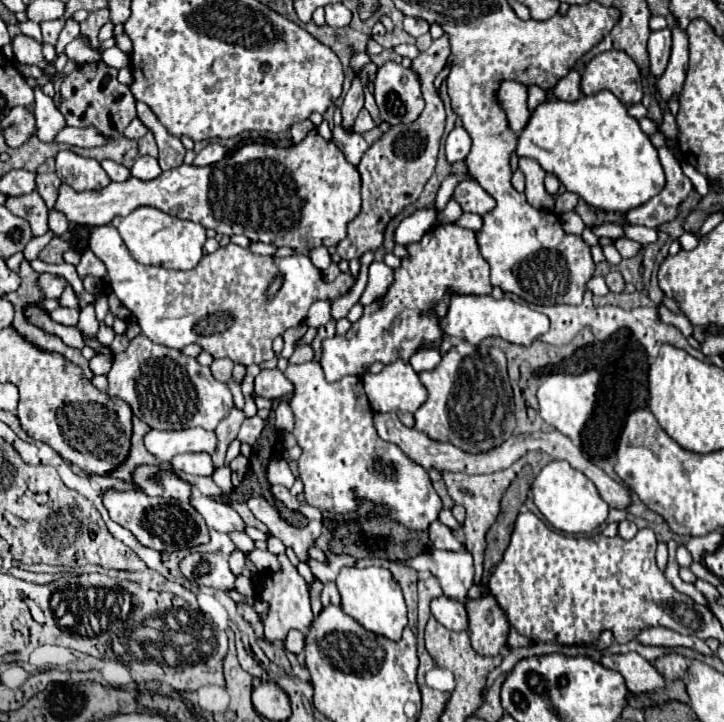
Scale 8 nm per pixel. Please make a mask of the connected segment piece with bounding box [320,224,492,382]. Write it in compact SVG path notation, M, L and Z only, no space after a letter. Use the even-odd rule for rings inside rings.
M442 224L432 228L420 242L406 246L410 260L402 260L402 266L394 270L394 284L388 294L364 308L364 316L352 324L344 336L326 338L322 342L322 368L328 382L336 382L348 374L362 376L366 364L382 362L390 364L396 358L410 360L414 350L424 340L440 342L442 330L438 328L438 316L446 312L446 288L458 294L490 294L490 272L482 258L472 230L456 224ZM438 306L436 316L426 316L426 308Z

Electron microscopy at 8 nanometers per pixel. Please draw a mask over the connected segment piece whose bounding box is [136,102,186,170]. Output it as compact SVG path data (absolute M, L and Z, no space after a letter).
M142 102L136 104L136 110L138 110L138 118L150 128L150 132L154 134L158 150L158 164L162 170L170 170L170 168L178 168L184 160L184 154L186 154L186 148L182 146L182 142L175 136L168 134L166 128L162 128L162 124L158 122L158 118L154 116L154 112L150 112L150 108Z

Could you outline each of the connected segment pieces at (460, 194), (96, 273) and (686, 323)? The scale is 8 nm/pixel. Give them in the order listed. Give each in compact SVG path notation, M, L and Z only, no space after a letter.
M476 180L458 182L452 198L462 206L464 212L486 214L494 208L494 198L486 190L482 190L482 186Z
M84 250L84 252L82 252L82 258L80 258L80 264L76 266L76 272L78 272L80 278L86 278L86 276L104 278L104 276L106 276L104 264L94 256L92 250Z
M660 306L660 316L662 316L664 322L676 326L686 338L690 338L690 336L694 334L694 326L692 326L692 322L690 322L684 314L674 314L674 312L670 312L666 306Z

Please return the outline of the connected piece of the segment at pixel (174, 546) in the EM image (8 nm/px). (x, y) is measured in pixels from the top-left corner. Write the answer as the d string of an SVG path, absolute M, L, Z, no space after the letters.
M104 490L102 502L110 512L110 518L120 526L128 528L142 546L154 548L158 552L174 552L206 544L210 540L206 522L188 504L174 498L152 498L144 492L124 492L124 490Z

